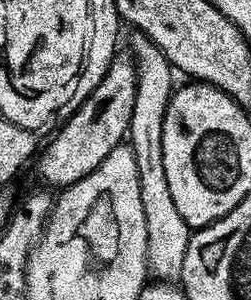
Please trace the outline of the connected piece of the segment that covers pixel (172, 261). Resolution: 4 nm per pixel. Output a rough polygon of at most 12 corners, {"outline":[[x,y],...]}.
{"outline":[[133,34],[134,113],[138,165],[149,272],[179,280],[190,228],[178,213],[162,121],[173,68]]}

